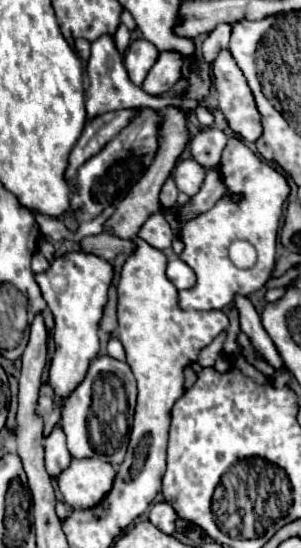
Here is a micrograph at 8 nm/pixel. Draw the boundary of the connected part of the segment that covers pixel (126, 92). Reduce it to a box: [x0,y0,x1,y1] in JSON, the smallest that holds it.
[86,35,170,117]

